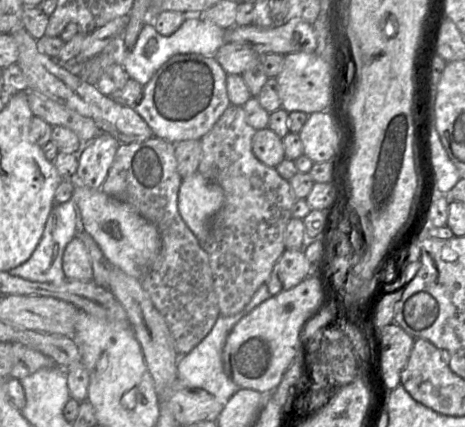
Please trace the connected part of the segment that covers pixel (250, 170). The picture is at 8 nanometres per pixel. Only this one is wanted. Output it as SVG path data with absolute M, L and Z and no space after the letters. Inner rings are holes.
M230 104L213 125L213 127L200 139L202 157L197 171L207 180L217 183L224 192L224 203L221 209L211 218L209 222L209 235L207 236L206 242L201 244L201 246L198 239L195 237L190 228L185 224L178 211L178 192L182 182L182 177L177 170L174 143L152 136L151 138L142 142L120 144L116 151L112 165L108 171L107 177L101 187L101 190L105 194L130 204L141 216L153 223L160 233L160 252L151 265L149 272L146 273L140 281L144 290L149 294L156 309L166 319L172 338L174 340L175 349L179 356L185 356L193 348L195 348L209 334L220 315L228 317L242 311L244 307L250 302L259 287L264 283L267 283L275 263L286 250L284 243L284 232L288 221L292 217L292 206L296 201L296 197L292 192L289 181L282 178L275 168L263 164L253 154L252 138L256 131L257 130L248 124L243 106Z

